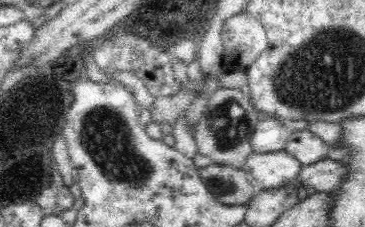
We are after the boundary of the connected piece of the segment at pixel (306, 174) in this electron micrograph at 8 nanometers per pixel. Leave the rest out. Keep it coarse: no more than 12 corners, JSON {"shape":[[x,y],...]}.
{"shape":[[325,157],[302,166],[283,186],[330,193],[344,180],[344,162]]}

